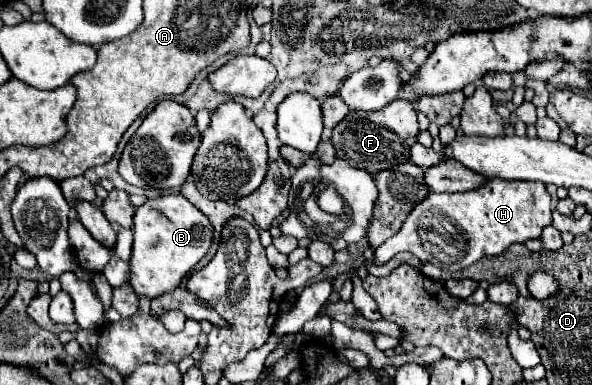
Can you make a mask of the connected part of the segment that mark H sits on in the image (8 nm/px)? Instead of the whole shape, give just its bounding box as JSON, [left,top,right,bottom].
[373,180,551,272]

